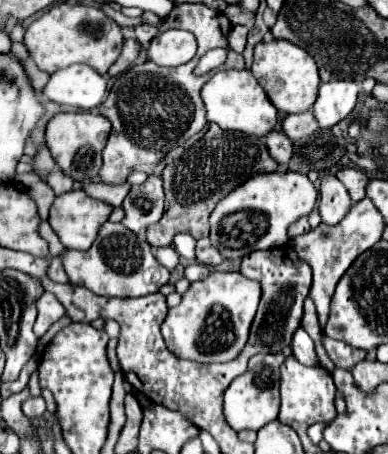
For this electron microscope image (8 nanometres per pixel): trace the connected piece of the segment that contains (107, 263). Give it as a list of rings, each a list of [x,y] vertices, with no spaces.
[[[105,222],[99,228],[97,240],[85,252],[81,250],[63,250],[61,256],[64,270],[69,272],[69,282],[75,286],[85,286],[99,296],[147,296],[157,292],[163,284],[169,282],[169,270],[163,268],[147,242],[139,242],[123,224]]]

